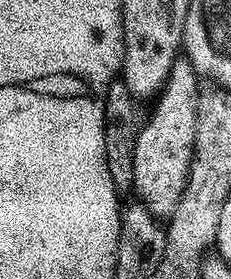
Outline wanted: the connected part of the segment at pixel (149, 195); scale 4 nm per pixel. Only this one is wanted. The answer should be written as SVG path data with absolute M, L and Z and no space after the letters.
M186 56L175 58L167 81L154 98L151 114L139 126L133 147L133 193L138 200L159 215L169 215L185 191L185 183L195 150L197 99L201 88L200 74Z

